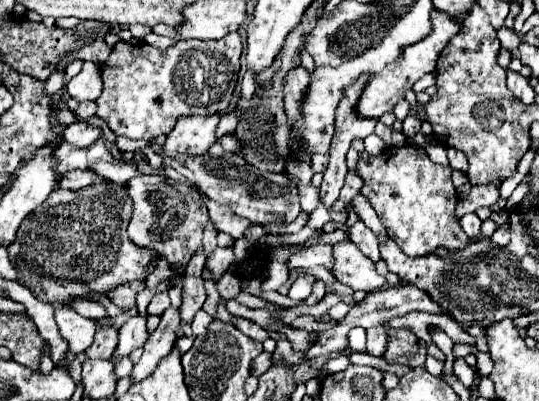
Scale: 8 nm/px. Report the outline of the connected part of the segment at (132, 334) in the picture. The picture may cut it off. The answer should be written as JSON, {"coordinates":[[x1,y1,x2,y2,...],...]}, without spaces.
{"coordinates":[[135,316,135,318,129,318,119,328,119,346,117,346,111,360,115,360,117,356,129,356,131,350,141,348,147,342,149,332,147,332,145,324,147,324,147,320,143,316]]}

